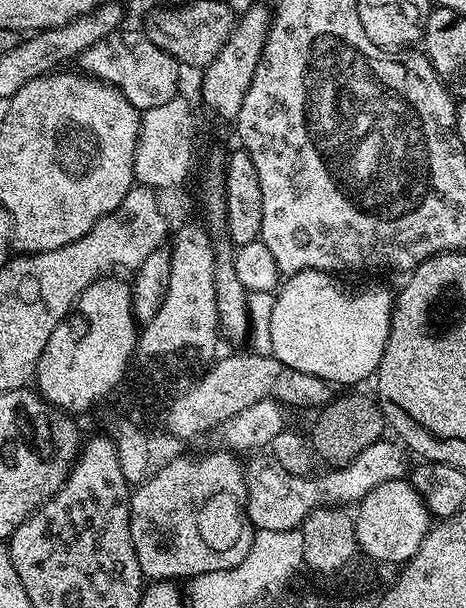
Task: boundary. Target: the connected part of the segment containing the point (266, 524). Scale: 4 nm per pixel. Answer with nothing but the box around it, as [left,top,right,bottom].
[244,439,409,530]

